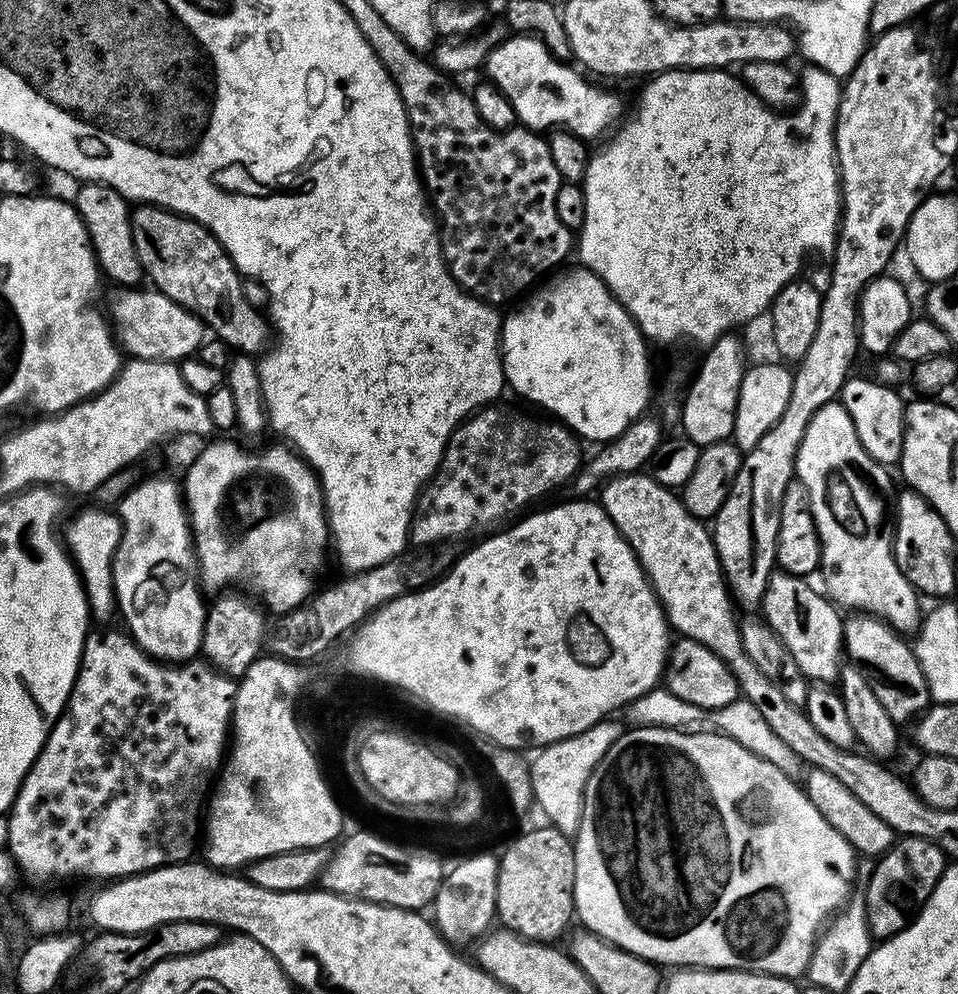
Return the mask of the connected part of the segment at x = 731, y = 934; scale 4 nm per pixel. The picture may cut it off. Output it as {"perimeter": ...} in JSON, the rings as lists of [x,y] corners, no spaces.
{"perimeter":[[[632,726],[624,730],[621,736],[617,738],[617,741],[606,750],[605,756],[601,758],[596,768],[593,769],[584,790],[583,808],[581,810],[580,825],[574,837],[574,847],[576,850],[576,877],[574,878],[576,907],[574,912],[578,920],[584,923],[581,925],[587,931],[594,933],[595,936],[600,936],[603,940],[607,940],[608,943],[616,948],[626,950],[635,956],[641,956],[644,960],[650,960],[657,966],[676,964],[672,966],[680,970],[763,972],[765,976],[783,976],[785,978],[803,977],[807,973],[812,952],[816,949],[817,939],[825,927],[826,921],[833,914],[839,913],[840,909],[848,903],[853,895],[852,879],[856,876],[856,860],[858,861],[857,853],[852,849],[847,838],[842,834],[838,834],[838,830],[834,830],[834,826],[830,826],[830,822],[826,822],[826,818],[822,818],[822,814],[818,814],[814,802],[810,802],[810,798],[803,787],[793,777],[782,774],[782,770],[778,770],[778,766],[758,758],[758,754],[750,754],[750,750],[738,746],[738,742],[734,742],[730,737],[715,730],[681,730],[679,728],[654,728],[651,726]]]}

